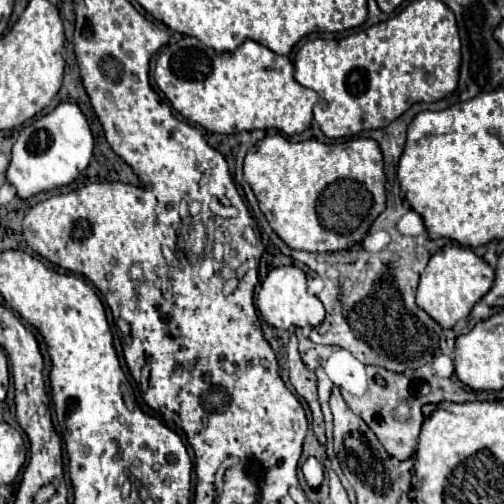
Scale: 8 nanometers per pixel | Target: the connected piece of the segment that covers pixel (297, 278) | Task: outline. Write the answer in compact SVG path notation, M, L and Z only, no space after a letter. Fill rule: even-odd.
M278 266L278 268L270 270L262 282L256 304L258 304L262 318L278 330L290 328L290 326L300 326L300 328L310 326L312 328L324 320L324 306L316 296L308 294L306 274L298 266Z

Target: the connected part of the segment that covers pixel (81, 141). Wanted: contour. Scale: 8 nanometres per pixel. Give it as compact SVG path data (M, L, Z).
M62 102L46 116L22 128L12 148L12 162L6 170L6 180L10 186L16 188L16 194L22 200L40 192L50 192L54 188L68 186L80 176L82 170L88 168L92 148L94 140L84 114L76 104Z

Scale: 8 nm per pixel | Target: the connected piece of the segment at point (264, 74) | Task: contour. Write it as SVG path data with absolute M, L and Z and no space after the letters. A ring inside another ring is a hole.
M172 34L172 40L162 48L156 60L154 80L170 104L190 122L206 128L208 132L234 134L242 130L268 130L276 128L288 136L300 134L312 124L312 108L318 102L318 92L304 88L294 78L294 66L286 56L274 54L266 46L246 40L234 52L216 52L210 46L202 44L198 38Z

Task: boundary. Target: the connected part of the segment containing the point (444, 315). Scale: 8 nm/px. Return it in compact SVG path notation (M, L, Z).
M446 244L442 250L438 250L424 274L420 276L416 304L426 310L440 326L452 328L458 320L466 320L472 306L492 288L494 284L494 268L478 254L474 254L470 248L462 248L456 244Z

